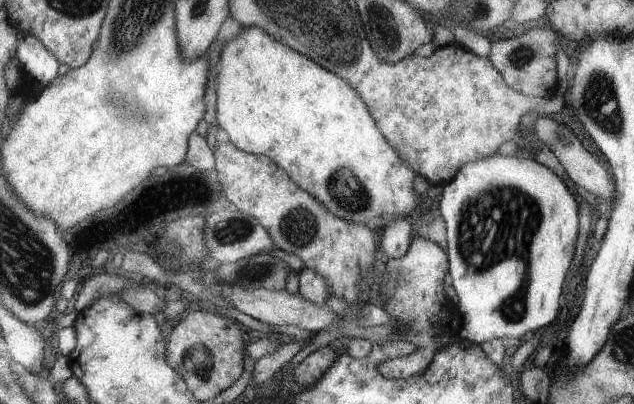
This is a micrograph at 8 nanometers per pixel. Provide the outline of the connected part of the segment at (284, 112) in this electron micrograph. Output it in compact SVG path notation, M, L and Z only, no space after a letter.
M243 26L234 39L223 45L220 56L220 73L218 73L216 109L217 122L224 137L234 145L239 146L241 150L269 157L282 166L301 188L304 188L317 200L320 200L325 205L325 208L336 214L336 217L344 218L349 222L368 225L372 217L379 217L380 215L389 215L389 217L393 216L395 218L404 217L406 214L410 214L410 211L418 205L418 197L414 195L414 189L412 189L412 179L414 179L414 175L418 174L406 165L399 153L396 153L393 146L388 143L387 138L384 137L384 134L379 130L379 126L376 125L375 118L371 116L366 102L360 97L356 89L338 74L327 70L318 62L312 61L312 58L306 57L298 50L284 45L284 42L273 38L261 27Z

